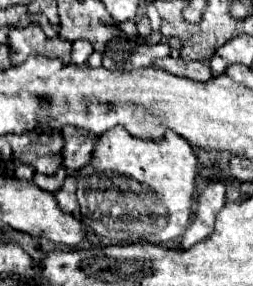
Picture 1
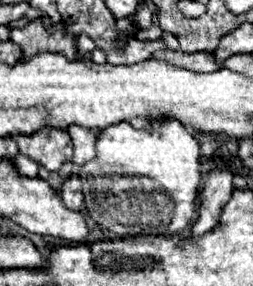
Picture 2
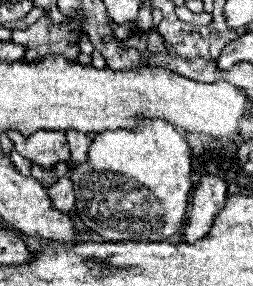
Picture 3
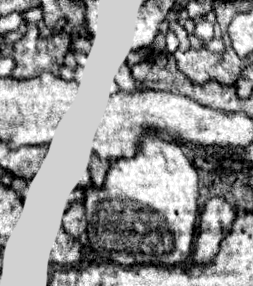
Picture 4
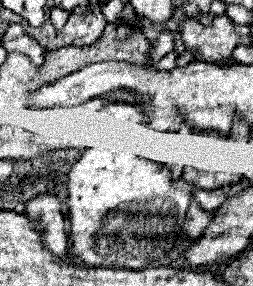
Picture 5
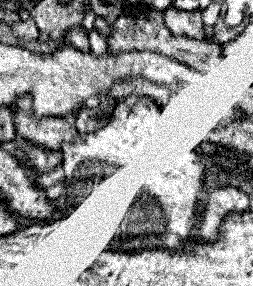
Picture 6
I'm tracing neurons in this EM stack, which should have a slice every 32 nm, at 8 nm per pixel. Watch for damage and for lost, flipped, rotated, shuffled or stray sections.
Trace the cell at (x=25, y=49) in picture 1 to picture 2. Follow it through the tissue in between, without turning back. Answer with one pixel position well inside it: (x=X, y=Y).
(x=34, y=39)

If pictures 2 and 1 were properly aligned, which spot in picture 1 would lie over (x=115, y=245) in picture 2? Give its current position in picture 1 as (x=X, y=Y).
(x=106, y=250)

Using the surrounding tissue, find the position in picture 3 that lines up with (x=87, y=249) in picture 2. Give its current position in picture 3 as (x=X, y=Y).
(x=78, y=253)

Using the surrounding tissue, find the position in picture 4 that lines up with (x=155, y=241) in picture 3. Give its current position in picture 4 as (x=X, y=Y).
(x=167, y=267)

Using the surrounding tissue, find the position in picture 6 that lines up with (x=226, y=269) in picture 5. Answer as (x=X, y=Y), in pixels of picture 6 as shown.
(x=17, y=225)

